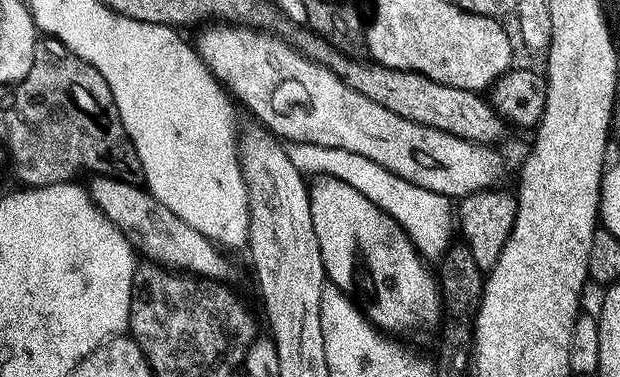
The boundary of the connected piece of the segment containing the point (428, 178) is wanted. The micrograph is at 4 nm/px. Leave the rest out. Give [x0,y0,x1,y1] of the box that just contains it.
[193,22,503,198]

